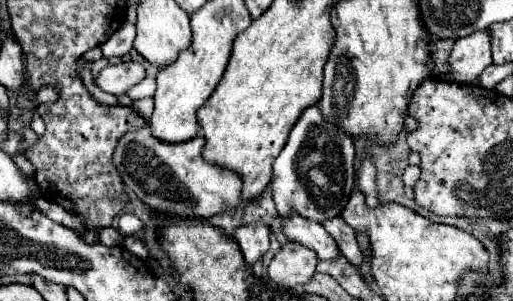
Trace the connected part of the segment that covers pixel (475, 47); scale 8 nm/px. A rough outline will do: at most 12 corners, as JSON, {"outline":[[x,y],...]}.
{"outline":[[489,31],[455,41],[447,59],[453,81],[477,85],[491,65]]}

